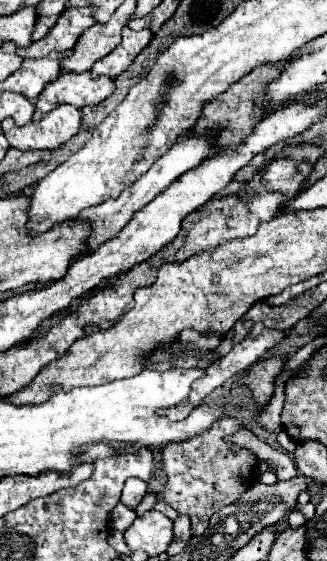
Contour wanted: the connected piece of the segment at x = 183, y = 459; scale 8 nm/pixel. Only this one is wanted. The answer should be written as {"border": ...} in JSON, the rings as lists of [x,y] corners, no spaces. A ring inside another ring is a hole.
{"border":[[[223,417],[219,423],[215,423],[209,433],[203,433],[191,441],[179,443],[179,445],[165,445],[163,447],[163,471],[167,475],[163,491],[147,493],[135,513],[141,517],[143,513],[151,511],[157,501],[165,501],[171,507],[175,507],[181,515],[191,517],[191,529],[193,535],[199,535],[207,529],[209,517],[225,507],[235,503],[243,497],[243,493],[259,479],[257,471],[257,455],[249,449],[239,447],[239,451],[231,451],[231,443],[225,441],[225,435],[233,435],[241,429],[247,429],[239,419],[235,417]]]}

